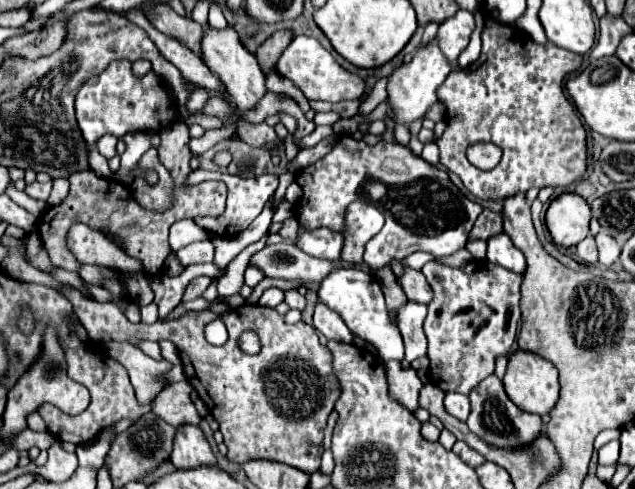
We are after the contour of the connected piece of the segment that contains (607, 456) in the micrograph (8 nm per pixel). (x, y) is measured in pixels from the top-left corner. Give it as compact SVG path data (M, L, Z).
M612 440L608 444L604 444L600 450L598 450L598 464L616 464L618 462L618 440Z

